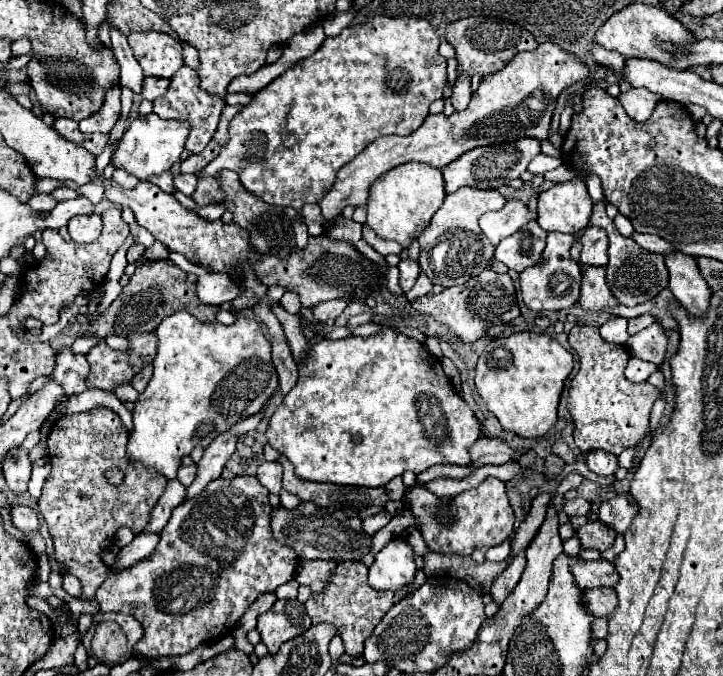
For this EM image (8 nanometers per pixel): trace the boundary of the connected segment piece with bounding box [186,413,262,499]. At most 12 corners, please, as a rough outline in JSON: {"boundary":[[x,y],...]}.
{"boundary":[[262,413],[230,427],[204,449],[186,499],[220,477],[238,437],[256,429]]}

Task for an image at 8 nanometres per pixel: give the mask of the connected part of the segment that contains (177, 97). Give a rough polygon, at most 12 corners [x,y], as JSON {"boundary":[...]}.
{"boundary":[[184,65],[154,113],[190,125],[184,149],[202,153],[216,131],[222,97]]}

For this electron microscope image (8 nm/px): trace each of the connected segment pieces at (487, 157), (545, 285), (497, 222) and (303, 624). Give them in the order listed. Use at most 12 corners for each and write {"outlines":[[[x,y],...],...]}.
{"outlines":[[[540,139],[476,147],[442,169],[446,193],[500,189],[540,153]],[[548,233],[538,265],[520,273],[532,311],[576,305],[574,235]],[[508,201],[500,211],[484,213],[480,229],[496,247],[536,213],[522,201]],[[278,599],[258,617],[270,655],[312,623],[298,599]]]}

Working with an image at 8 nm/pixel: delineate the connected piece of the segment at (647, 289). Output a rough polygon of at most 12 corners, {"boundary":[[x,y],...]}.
{"boundary":[[604,201],[590,225],[610,241],[606,281],[634,307],[668,287],[660,253],[638,247],[608,219]]}

